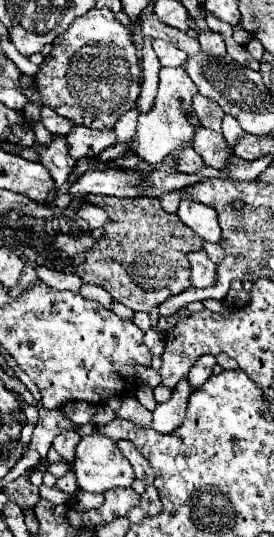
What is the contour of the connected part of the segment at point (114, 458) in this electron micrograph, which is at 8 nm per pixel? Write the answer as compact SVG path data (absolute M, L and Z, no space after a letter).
M98 432L84 436L80 440L80 444L76 446L76 458L74 458L72 470L76 472L80 490L94 492L94 494L104 494L106 490L112 490L112 488L130 488L130 484L134 482L132 466L130 466L130 462L126 462L126 458L118 450L116 442L112 442L110 438L98 434Z

